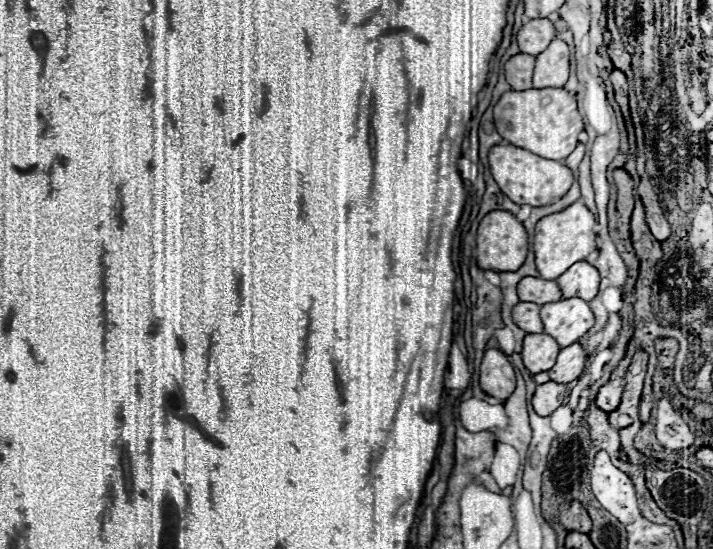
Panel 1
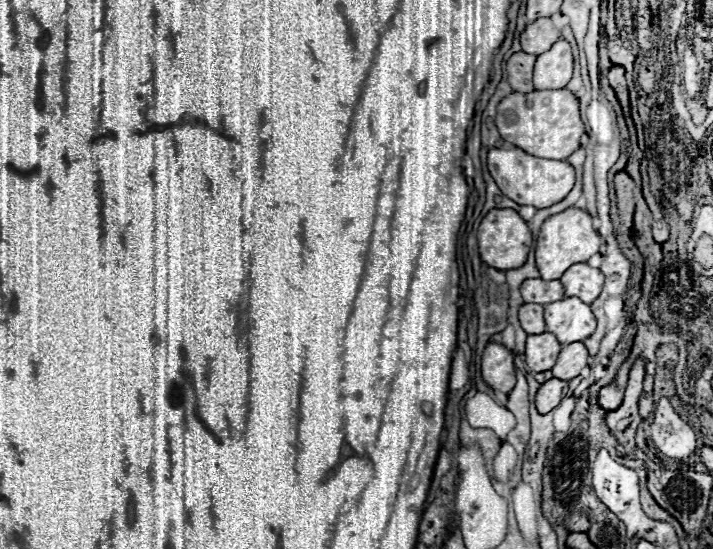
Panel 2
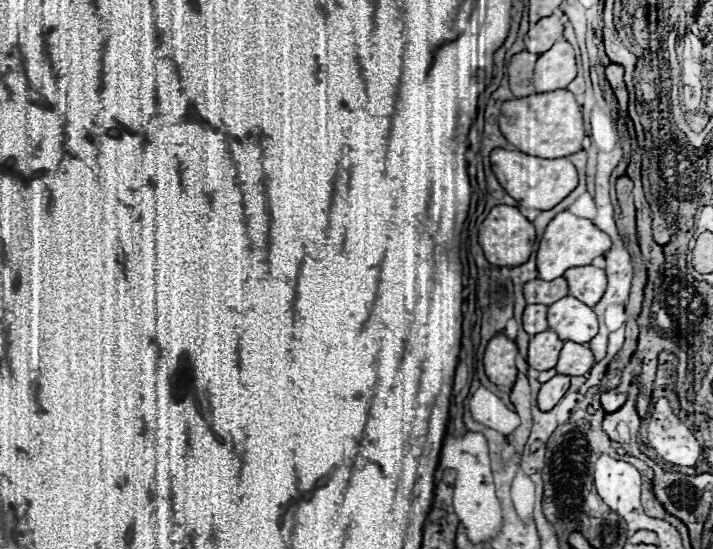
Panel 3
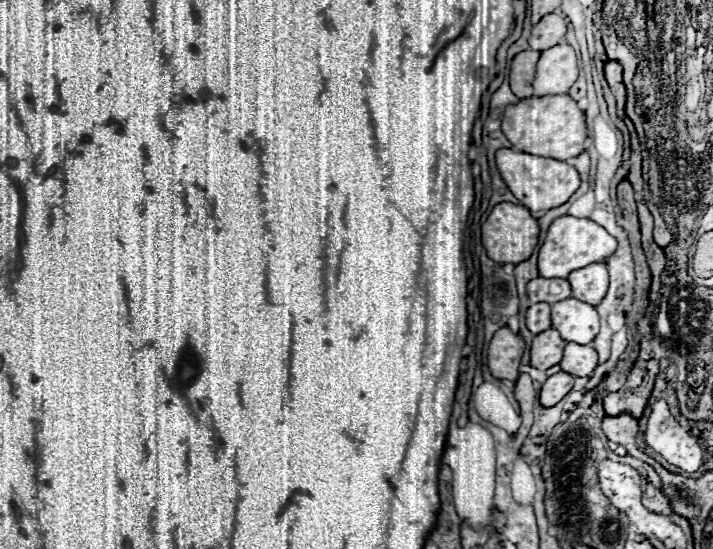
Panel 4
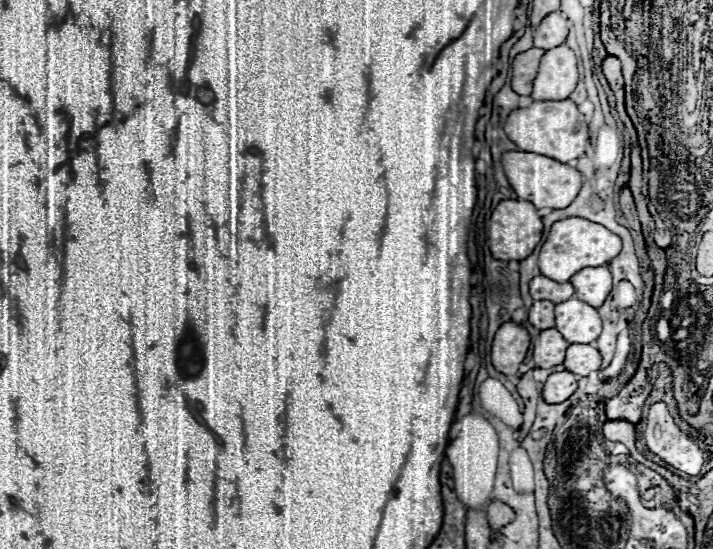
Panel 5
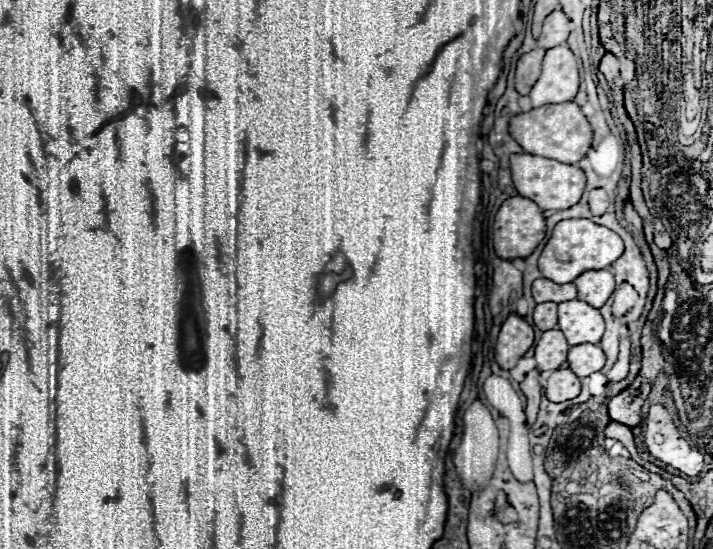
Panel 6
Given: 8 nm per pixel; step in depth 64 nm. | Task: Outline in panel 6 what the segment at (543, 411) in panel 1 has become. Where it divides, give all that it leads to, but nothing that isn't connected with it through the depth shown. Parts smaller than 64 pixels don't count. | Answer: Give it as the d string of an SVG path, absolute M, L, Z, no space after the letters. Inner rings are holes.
M570 368L554 370L546 382L546 396L552 402L566 402L580 394L582 382Z

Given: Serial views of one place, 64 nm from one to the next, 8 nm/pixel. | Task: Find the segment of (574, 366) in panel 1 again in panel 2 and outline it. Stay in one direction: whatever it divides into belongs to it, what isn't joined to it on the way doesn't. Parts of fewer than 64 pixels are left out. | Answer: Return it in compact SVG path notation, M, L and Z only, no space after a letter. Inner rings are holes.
M572 342L562 346L556 366L552 368L554 376L560 380L572 380L584 372L590 362L590 354L582 342Z

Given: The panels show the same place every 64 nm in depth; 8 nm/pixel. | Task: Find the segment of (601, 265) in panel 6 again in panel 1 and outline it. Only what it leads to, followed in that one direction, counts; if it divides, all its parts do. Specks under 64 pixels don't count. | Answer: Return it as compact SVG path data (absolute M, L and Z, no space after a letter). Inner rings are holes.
M574 202L562 212L544 216L536 224L536 234L534 234L534 252L536 252L536 266L538 272L544 280L556 280L560 274L564 274L574 262L586 260L590 252L596 250L596 234L592 232L594 228L594 216L592 212L580 204Z

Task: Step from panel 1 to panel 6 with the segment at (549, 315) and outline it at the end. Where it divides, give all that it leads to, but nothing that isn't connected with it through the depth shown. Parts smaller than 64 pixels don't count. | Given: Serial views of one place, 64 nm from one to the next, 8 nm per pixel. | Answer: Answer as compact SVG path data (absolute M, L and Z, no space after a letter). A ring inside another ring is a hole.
M568 300L558 304L558 328L570 346L598 344L604 334L604 320L598 308L582 300Z

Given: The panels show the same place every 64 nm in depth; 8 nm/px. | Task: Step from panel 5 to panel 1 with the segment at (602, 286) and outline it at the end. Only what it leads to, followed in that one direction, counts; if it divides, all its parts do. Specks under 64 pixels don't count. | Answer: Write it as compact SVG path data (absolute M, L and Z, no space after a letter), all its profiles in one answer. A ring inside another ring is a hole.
M582 260L572 264L556 282L560 284L564 298L582 298L590 302L598 294L600 274L594 266Z

